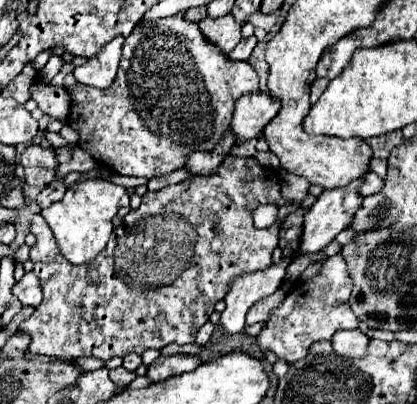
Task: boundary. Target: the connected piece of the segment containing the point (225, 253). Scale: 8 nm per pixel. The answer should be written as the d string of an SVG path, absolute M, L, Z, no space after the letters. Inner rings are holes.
M226 155L220 167L210 175L188 177L178 185L168 185L162 191L146 191L142 195L142 205L134 209L134 217L130 217L130 225L134 221L158 221L166 233L170 229L194 229L194 249L190 249L190 265L182 265L182 273L178 273L178 281L174 285L162 285L162 289L130 289L118 273L114 273L114 249L104 249L94 261L86 265L70 265L60 253L54 235L42 215L34 215L30 221L30 231L36 235L36 243L30 249L30 259L34 261L34 273L40 277L40 285L44 291L42 303L34 309L34 313L20 325L22 331L28 331L32 337L30 349L26 353L28 359L36 355L46 355L60 361L70 361L82 355L90 355L102 361L112 357L124 357L126 353L142 355L146 349L162 349L170 343L186 345L192 343L196 331L208 321L214 311L214 305L224 299L228 291L228 283L248 271L266 269L272 263L272 251L278 245L278 229L280 223L290 215L298 205L288 205L280 195L280 181L274 169L262 167L254 157L234 157ZM274 203L280 213L274 225L266 229L256 229L252 221L252 211L258 205Z

